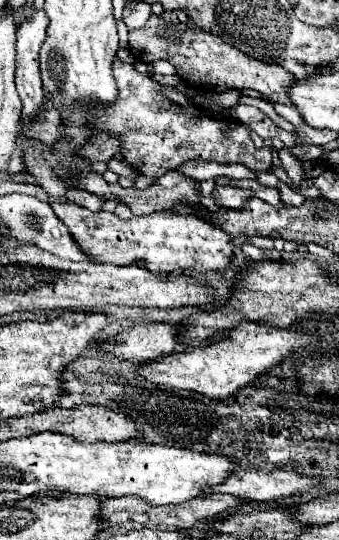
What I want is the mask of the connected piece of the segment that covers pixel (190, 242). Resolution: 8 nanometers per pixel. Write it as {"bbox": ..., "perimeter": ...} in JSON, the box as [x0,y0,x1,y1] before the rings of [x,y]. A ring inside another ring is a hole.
{"bbox":[20,134,234,274],"perimeter":[[[22,134],[20,144],[24,144],[24,162],[30,176],[46,190],[48,202],[54,208],[56,216],[68,226],[74,240],[94,258],[94,262],[108,262],[116,266],[126,266],[134,260],[144,260],[152,272],[168,274],[168,272],[210,272],[210,270],[224,270],[232,264],[232,250],[234,240],[216,228],[214,224],[206,222],[194,214],[178,214],[172,210],[164,210],[158,214],[144,214],[134,216],[130,220],[122,220],[112,212],[90,212],[66,198],[68,184],[54,172],[54,168],[46,160],[46,152],[42,142]]]}

